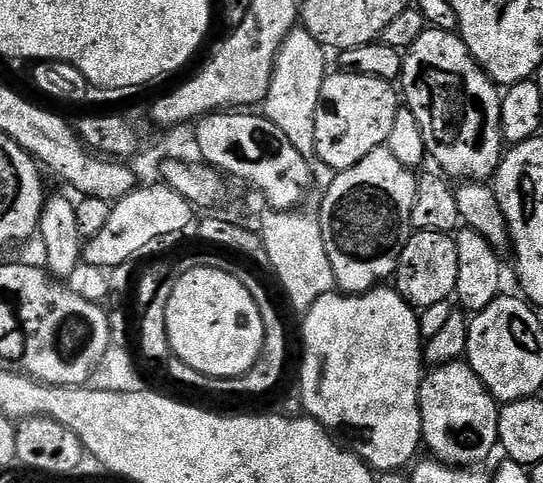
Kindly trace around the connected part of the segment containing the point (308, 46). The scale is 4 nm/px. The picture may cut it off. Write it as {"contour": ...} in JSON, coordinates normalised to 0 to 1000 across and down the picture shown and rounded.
{"contour":[[[558,60],[536,64],[519,93],[505,135],[505,159],[497,168],[494,197],[483,215],[483,234],[534,290],[534,300],[569,333],[582,329],[578,300],[578,251],[589,215],[593,176],[608,141],[597,124],[600,101],[571,68]]]}

